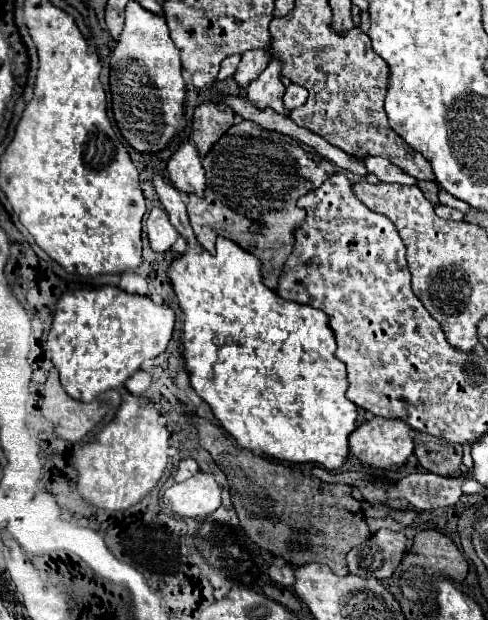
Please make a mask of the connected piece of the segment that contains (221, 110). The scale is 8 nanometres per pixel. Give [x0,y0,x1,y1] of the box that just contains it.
[192,102,234,156]

